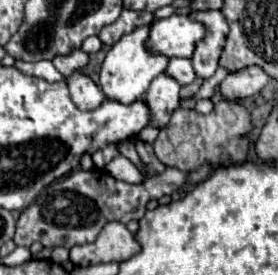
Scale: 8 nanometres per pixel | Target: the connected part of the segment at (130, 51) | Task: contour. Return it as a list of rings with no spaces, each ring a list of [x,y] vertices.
[[[150,25],[138,27],[136,31],[124,35],[124,39],[120,39],[108,51],[108,55],[102,63],[102,69],[100,69],[100,89],[104,91],[104,95],[108,99],[114,99],[120,103],[132,103],[136,99],[142,99],[148,91],[150,81],[168,67],[170,57],[160,55],[160,53],[152,53],[148,49],[148,35],[150,35]]]

